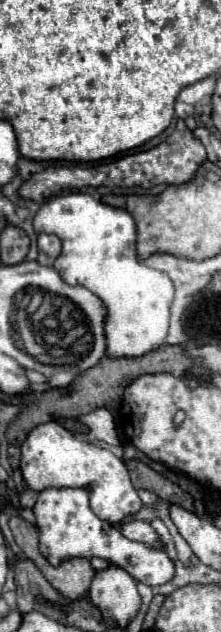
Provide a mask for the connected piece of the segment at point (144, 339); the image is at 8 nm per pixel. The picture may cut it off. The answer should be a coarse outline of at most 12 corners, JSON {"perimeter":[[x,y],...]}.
{"perimeter":[[43,202],[55,270],[107,306],[107,356],[165,344],[173,284],[137,258],[123,208]]}

